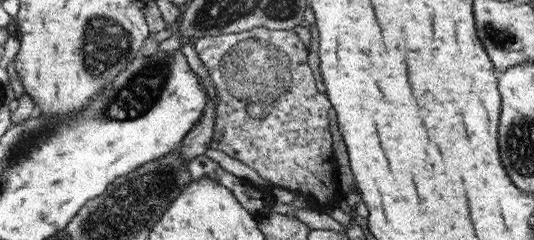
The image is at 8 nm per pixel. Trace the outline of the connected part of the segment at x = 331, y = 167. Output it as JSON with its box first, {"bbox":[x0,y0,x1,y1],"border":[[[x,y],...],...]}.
{"bbox":[194,27,343,214],"border":[[[256,27],[252,30],[239,31],[238,33],[208,35],[194,41],[194,45],[199,60],[216,85],[216,93],[218,95],[217,116],[215,116],[214,133],[209,147],[223,151],[230,157],[234,157],[234,159],[238,158],[238,161],[242,161],[242,163],[257,171],[262,179],[269,181],[269,187],[276,186],[289,190],[295,196],[302,195],[306,199],[309,208],[314,212],[327,214],[330,210],[337,208],[337,203],[343,195],[338,184],[338,178],[336,178],[336,163],[333,156],[332,134],[330,134],[328,119],[328,111],[330,111],[331,103],[327,96],[318,92],[316,88],[316,81],[308,65],[306,44],[297,36],[297,33],[293,29],[274,30],[265,27]]]}

